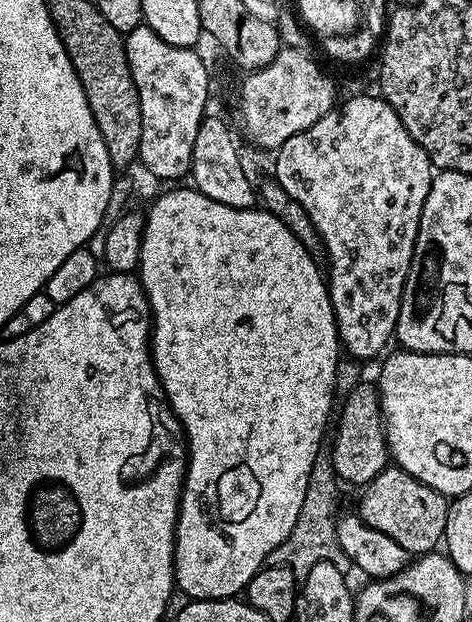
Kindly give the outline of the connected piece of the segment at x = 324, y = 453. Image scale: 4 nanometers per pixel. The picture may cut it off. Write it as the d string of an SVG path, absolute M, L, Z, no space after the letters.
M325 437L318 447L317 457L313 461L312 470L307 476L306 491L304 502L301 505L301 515L293 525L293 530L289 533L283 543L274 548L267 556L267 562L271 565L287 566L293 571L296 580L302 581L309 575L309 571L319 562L330 562L337 571L350 574L353 566L351 560L344 553L344 549L340 546L340 541L337 539L336 523L339 518L339 488L340 484L332 467L332 440Z

